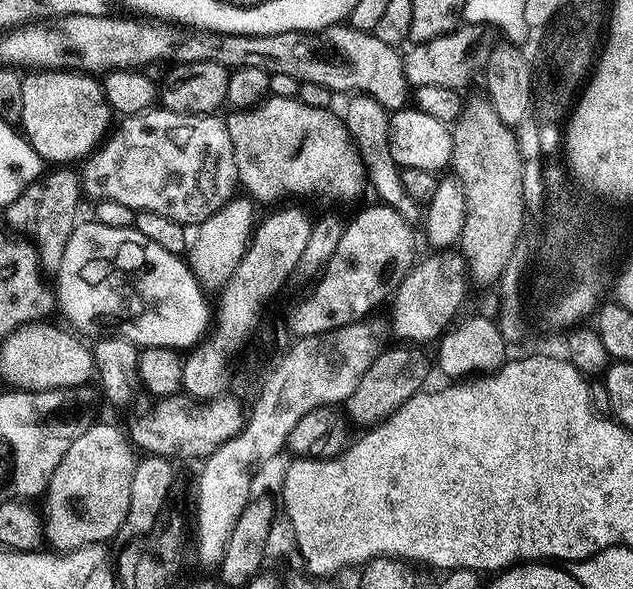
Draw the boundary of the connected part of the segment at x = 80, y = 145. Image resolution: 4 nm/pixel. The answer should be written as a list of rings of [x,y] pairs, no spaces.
[[[39,71],[22,80],[23,104],[20,127],[43,162],[70,165],[87,158],[105,138],[112,122],[112,112],[101,82],[79,72]]]

